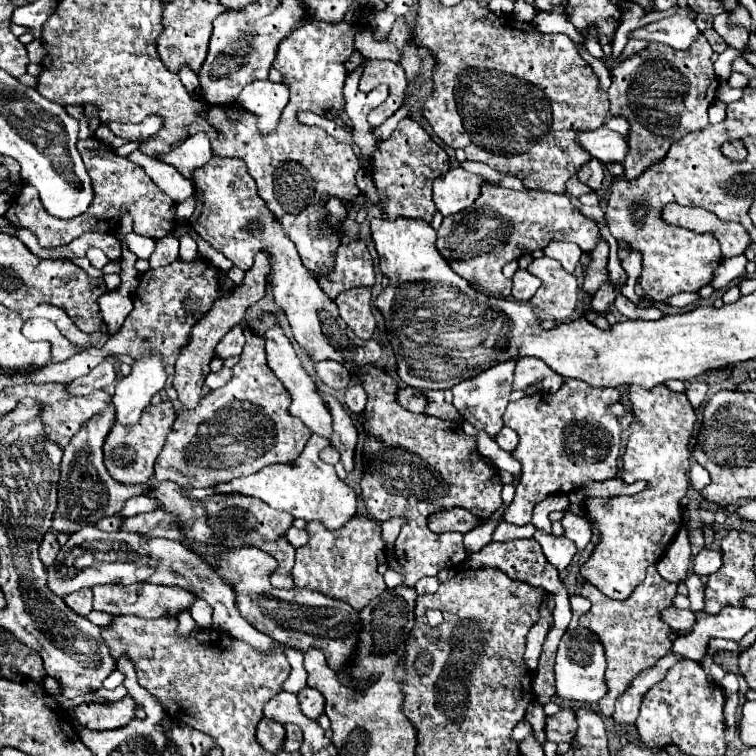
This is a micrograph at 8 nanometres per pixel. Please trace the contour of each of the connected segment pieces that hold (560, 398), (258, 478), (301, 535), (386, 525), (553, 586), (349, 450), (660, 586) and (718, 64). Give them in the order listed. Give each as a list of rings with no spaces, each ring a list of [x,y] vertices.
[[[566,380],[554,394],[540,392],[518,402],[510,402],[504,412],[504,426],[518,432],[520,444],[512,456],[522,464],[522,480],[516,496],[504,514],[506,522],[524,524],[532,518],[532,508],[552,494],[570,494],[588,482],[604,482],[616,478],[622,426],[608,412],[610,404],[622,402],[622,392],[592,390],[584,382]]]
[[[312,436],[304,448],[304,452],[296,458],[296,462],[292,464],[276,464],[276,466],[266,466],[264,470],[246,476],[246,478],[236,478],[232,482],[224,482],[218,484],[214,490],[218,492],[238,492],[244,496],[252,496],[252,498],[260,498],[262,502],[266,502],[268,506],[276,508],[276,510],[284,510],[288,514],[292,514],[294,518],[302,518],[302,520],[318,520],[324,524],[326,530],[338,530],[342,528],[348,518],[352,518],[352,514],[356,514],[356,492],[342,482],[336,476],[334,466],[328,466],[320,460],[318,452],[326,446],[326,438],[322,436]]]
[[[290,526],[290,528],[284,532],[284,538],[286,538],[286,542],[290,542],[294,548],[304,546],[304,544],[308,542],[308,534],[306,534],[306,530],[298,530],[296,526]]]
[[[392,518],[388,522],[382,522],[382,540],[388,548],[394,546],[394,540],[396,540],[404,522],[406,522],[406,518]]]
[[[510,540],[510,542],[504,542],[504,544],[486,544],[478,554],[468,554],[468,558],[464,560],[462,566],[464,568],[480,568],[480,566],[498,568],[498,570],[502,570],[504,574],[508,574],[514,580],[528,582],[530,586],[540,586],[540,588],[548,590],[550,594],[554,594],[554,598],[556,598],[556,605],[552,612],[554,626],[552,626],[552,630],[546,636],[546,642],[544,642],[542,654],[540,654],[540,664],[538,664],[538,670],[536,670],[536,672],[552,672],[552,662],[554,662],[554,656],[556,656],[556,646],[558,646],[560,638],[564,636],[564,632],[568,630],[568,624],[572,620],[572,612],[570,612],[568,590],[562,584],[562,580],[558,576],[558,570],[552,564],[548,564],[546,556],[542,554],[540,544],[536,540]]]
[[[318,388],[318,394],[322,396],[328,412],[332,414],[332,446],[340,452],[340,462],[344,464],[346,472],[352,472],[354,468],[354,448],[356,448],[356,440],[358,440],[358,430],[352,424],[348,412],[344,410],[344,406],[328,392],[322,392]]]
[[[656,566],[648,568],[646,580],[634,588],[634,592],[626,600],[612,600],[604,596],[600,590],[596,590],[592,584],[582,586],[582,596],[586,596],[592,602],[592,608],[580,616],[578,626],[584,626],[598,634],[604,650],[606,650],[606,686],[608,692],[604,698],[600,698],[598,708],[600,714],[612,716],[616,698],[628,688],[632,678],[646,670],[648,666],[654,666],[662,656],[668,654],[668,646],[672,646],[670,640],[670,626],[660,620],[660,610],[672,604],[672,598],[676,596],[676,584],[666,582],[660,578]]]
[[[728,48],[726,52],[722,52],[718,56],[718,60],[714,62],[714,70],[716,70],[716,76],[720,82],[726,82],[728,80],[728,74],[732,72],[732,60],[738,58],[740,54],[734,50],[734,48]]]

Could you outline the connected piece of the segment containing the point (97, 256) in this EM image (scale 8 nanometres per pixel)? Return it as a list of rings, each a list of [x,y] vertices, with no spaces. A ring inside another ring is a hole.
[[[92,248],[92,250],[88,250],[88,254],[86,254],[86,258],[90,260],[90,264],[94,266],[94,268],[98,268],[98,270],[102,270],[108,262],[110,262],[110,258],[102,252],[102,250],[98,250],[98,248]]]

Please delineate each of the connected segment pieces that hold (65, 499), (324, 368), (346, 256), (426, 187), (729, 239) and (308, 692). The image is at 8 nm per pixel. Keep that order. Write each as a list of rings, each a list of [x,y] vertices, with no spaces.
[[[110,404],[100,414],[92,416],[80,428],[80,432],[74,434],[72,440],[64,446],[64,456],[60,462],[62,472],[60,472],[60,482],[58,482],[58,508],[52,520],[52,530],[74,534],[76,530],[84,526],[96,524],[100,518],[114,516],[128,496],[138,496],[150,490],[146,484],[126,486],[122,482],[116,482],[108,474],[102,462],[102,444],[114,422],[116,422],[116,410],[114,410],[114,404]]]
[[[318,362],[316,364],[316,374],[332,390],[344,390],[352,380],[346,366],[342,366],[338,362]]]
[[[362,240],[342,244],[336,252],[336,266],[328,278],[320,278],[320,288],[334,298],[346,288],[374,286],[374,264],[372,256]]]
[[[410,118],[400,120],[394,134],[388,140],[378,142],[374,154],[370,176],[380,196],[378,208],[386,214],[388,220],[414,218],[432,222],[432,216],[436,212],[436,206],[432,202],[432,182],[448,170],[450,170],[450,158],[444,152],[444,148],[432,142],[432,138],[418,122]]]
[[[712,220],[712,222],[710,222],[710,232],[714,232],[716,238],[720,240],[722,256],[724,256],[724,258],[732,258],[732,256],[744,254],[744,250],[746,250],[748,244],[750,244],[748,232],[746,232],[742,226],[736,226],[736,222]]]
[[[310,686],[298,692],[298,700],[300,700],[300,708],[304,716],[310,720],[318,720],[318,716],[324,712],[324,696]]]

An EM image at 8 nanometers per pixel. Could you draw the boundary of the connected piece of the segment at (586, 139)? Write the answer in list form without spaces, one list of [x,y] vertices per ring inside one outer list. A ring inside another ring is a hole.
[[[606,126],[596,130],[586,130],[576,136],[576,142],[582,150],[586,150],[592,158],[608,164],[608,162],[622,162],[628,152],[628,140]]]

